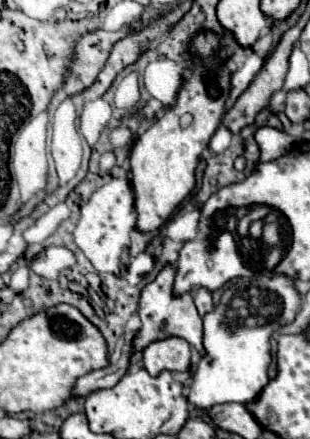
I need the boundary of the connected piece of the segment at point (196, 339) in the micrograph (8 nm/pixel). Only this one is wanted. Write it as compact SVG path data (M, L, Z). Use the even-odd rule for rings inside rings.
M165 266L157 274L157 278L143 288L143 294L139 300L139 316L141 316L143 326L141 326L139 336L135 338L135 352L133 352L131 364L135 364L141 358L141 352L145 346L149 346L151 342L157 342L157 340L165 340L169 336L185 338L201 356L205 356L205 350L201 344L203 326L201 326L201 316L197 314L197 308L193 304L193 296L189 292L183 296L173 296L173 278L175 278L173 268Z

